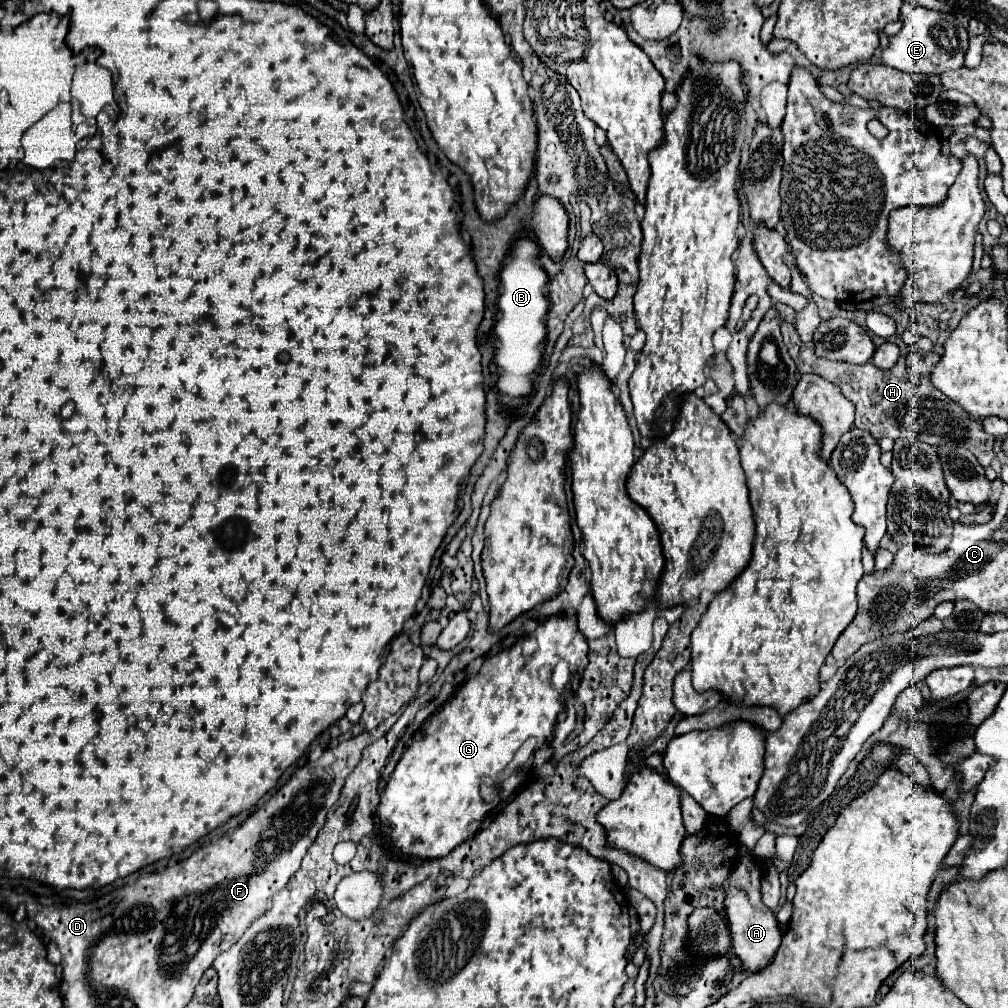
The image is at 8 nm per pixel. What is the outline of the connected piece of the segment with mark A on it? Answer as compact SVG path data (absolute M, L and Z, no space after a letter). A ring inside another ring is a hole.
M745 856L733 868L731 876L725 882L725 916L731 930L731 948L741 960L741 968L749 974L761 972L773 962L773 956L781 944L781 930L775 920L775 914L761 902L761 878L763 870L753 856Z

